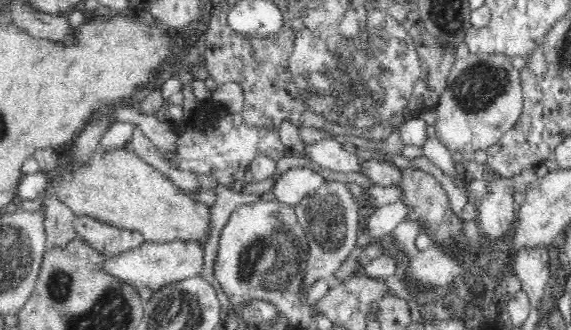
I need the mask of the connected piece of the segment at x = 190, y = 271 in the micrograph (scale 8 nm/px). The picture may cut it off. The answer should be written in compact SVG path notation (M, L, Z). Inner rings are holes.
M183 239L174 240L168 243L150 243L130 251L123 252L117 256L108 257L105 262L105 269L131 284L134 287L144 286L152 291L159 290L171 282L182 281L187 278L194 278L203 272L205 264L205 244L207 240Z

